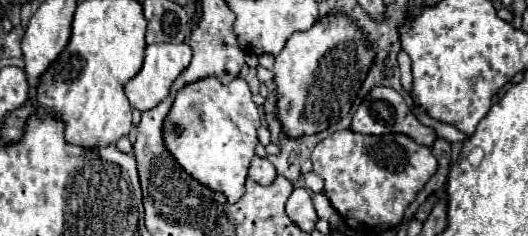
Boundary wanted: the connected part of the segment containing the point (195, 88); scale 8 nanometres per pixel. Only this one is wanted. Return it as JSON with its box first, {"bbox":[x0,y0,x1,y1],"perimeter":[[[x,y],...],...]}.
{"bbox":[163,77,261,203],"perimeter":[[[205,77],[177,91],[171,111],[163,121],[163,143],[187,175],[199,185],[223,193],[229,203],[235,203],[245,193],[251,159],[259,143],[259,127],[261,115],[245,79],[237,77],[231,83],[221,83],[217,77]]]}

